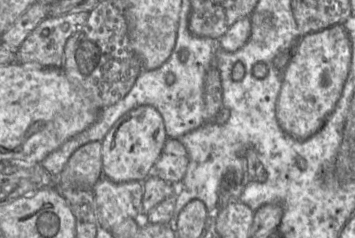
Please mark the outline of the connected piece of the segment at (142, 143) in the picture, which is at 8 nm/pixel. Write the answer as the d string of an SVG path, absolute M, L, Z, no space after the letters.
M138 106L120 117L101 141L102 174L114 183L143 182L152 173L167 139L159 112L152 106Z

